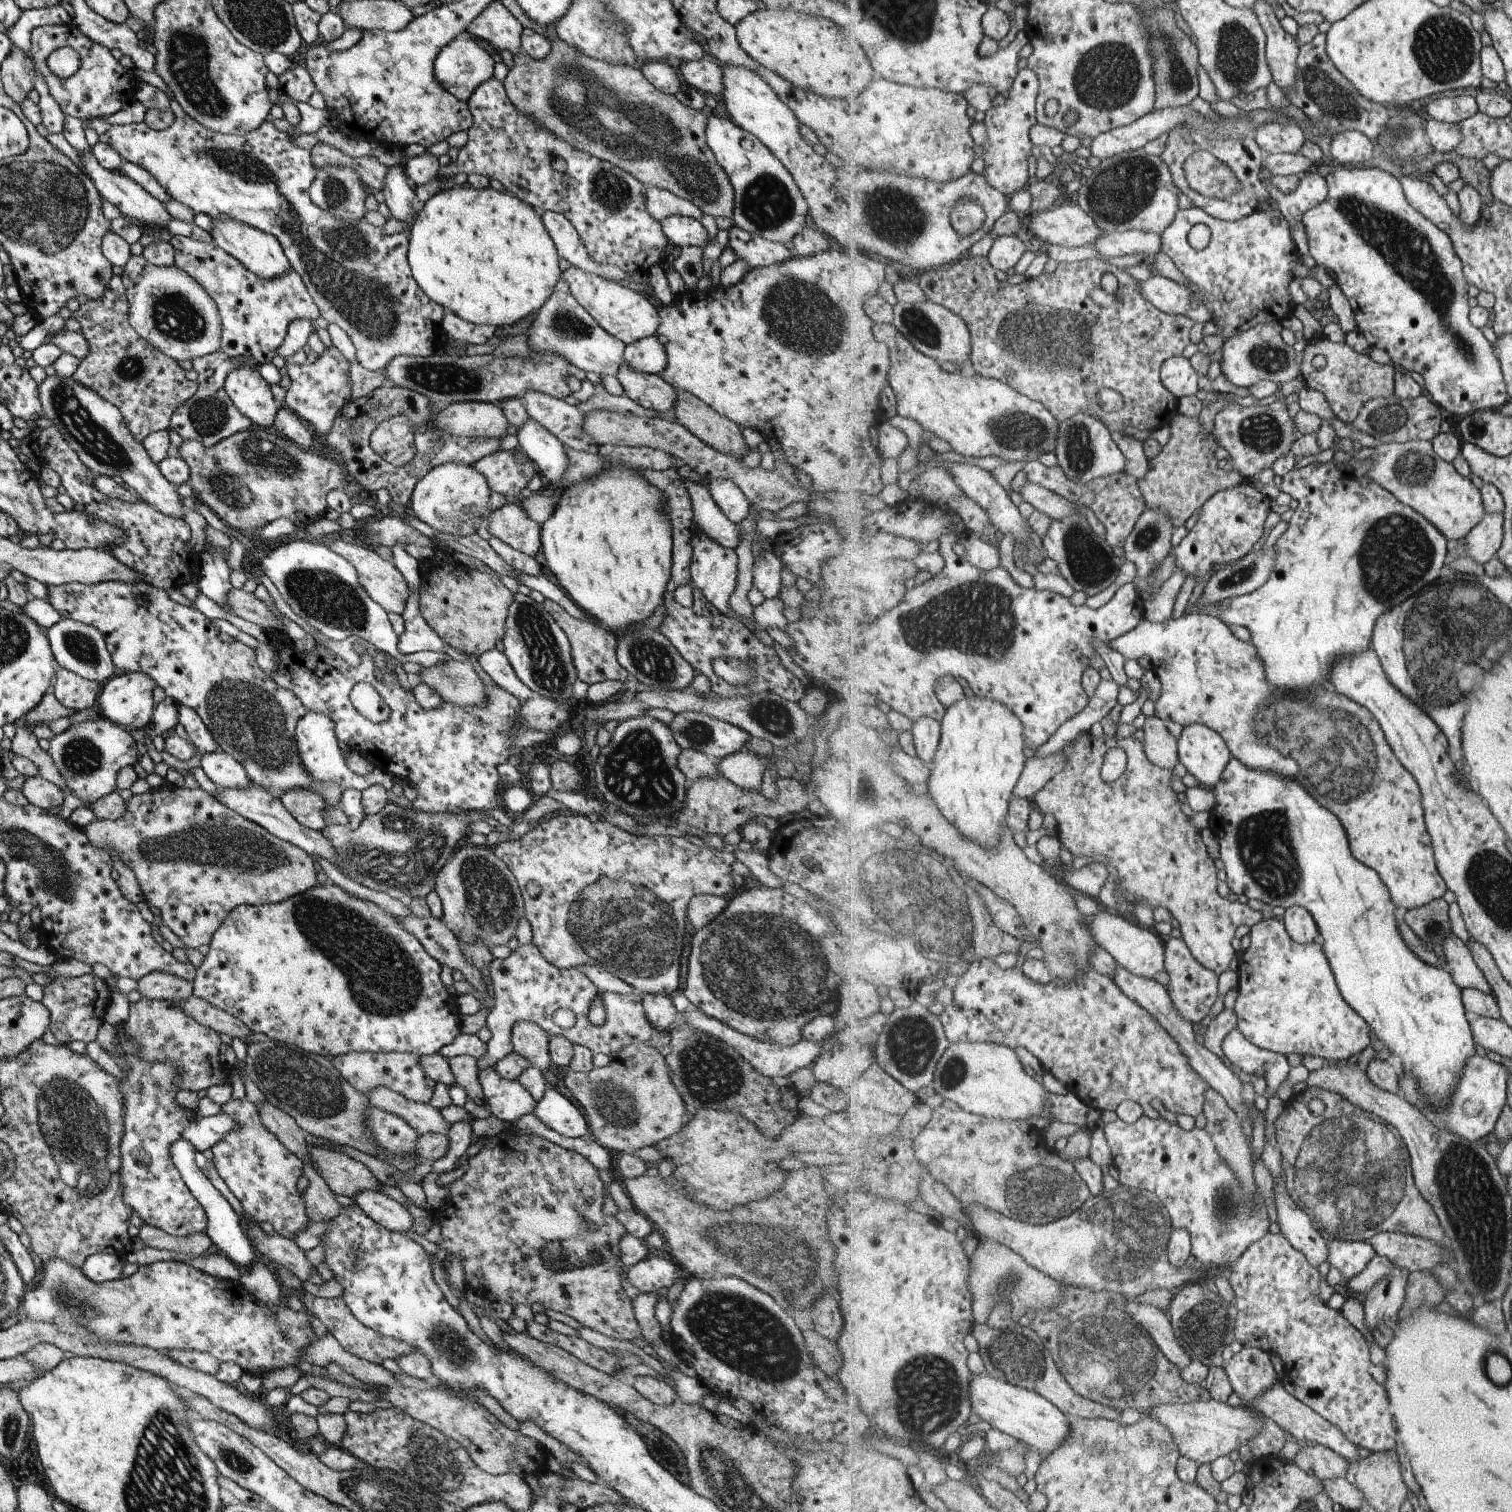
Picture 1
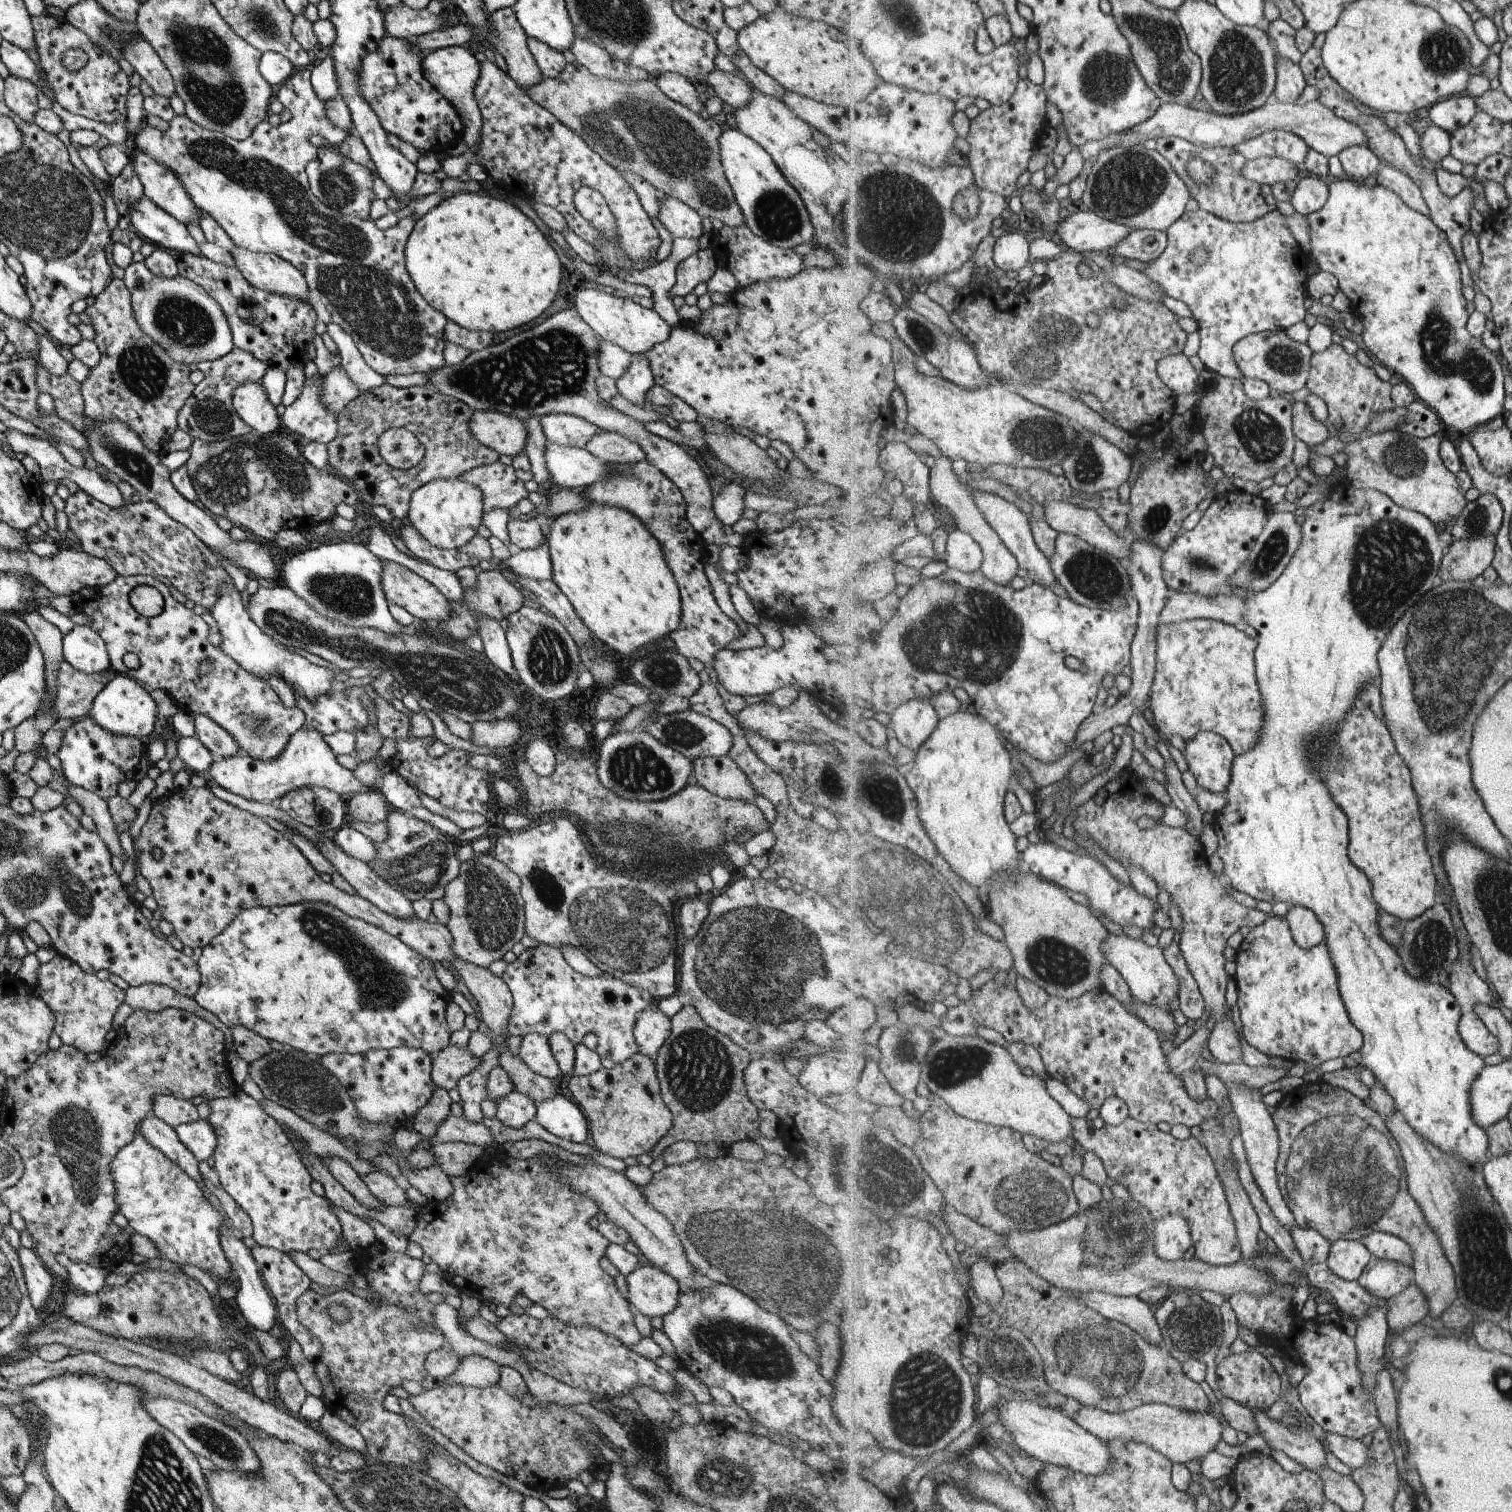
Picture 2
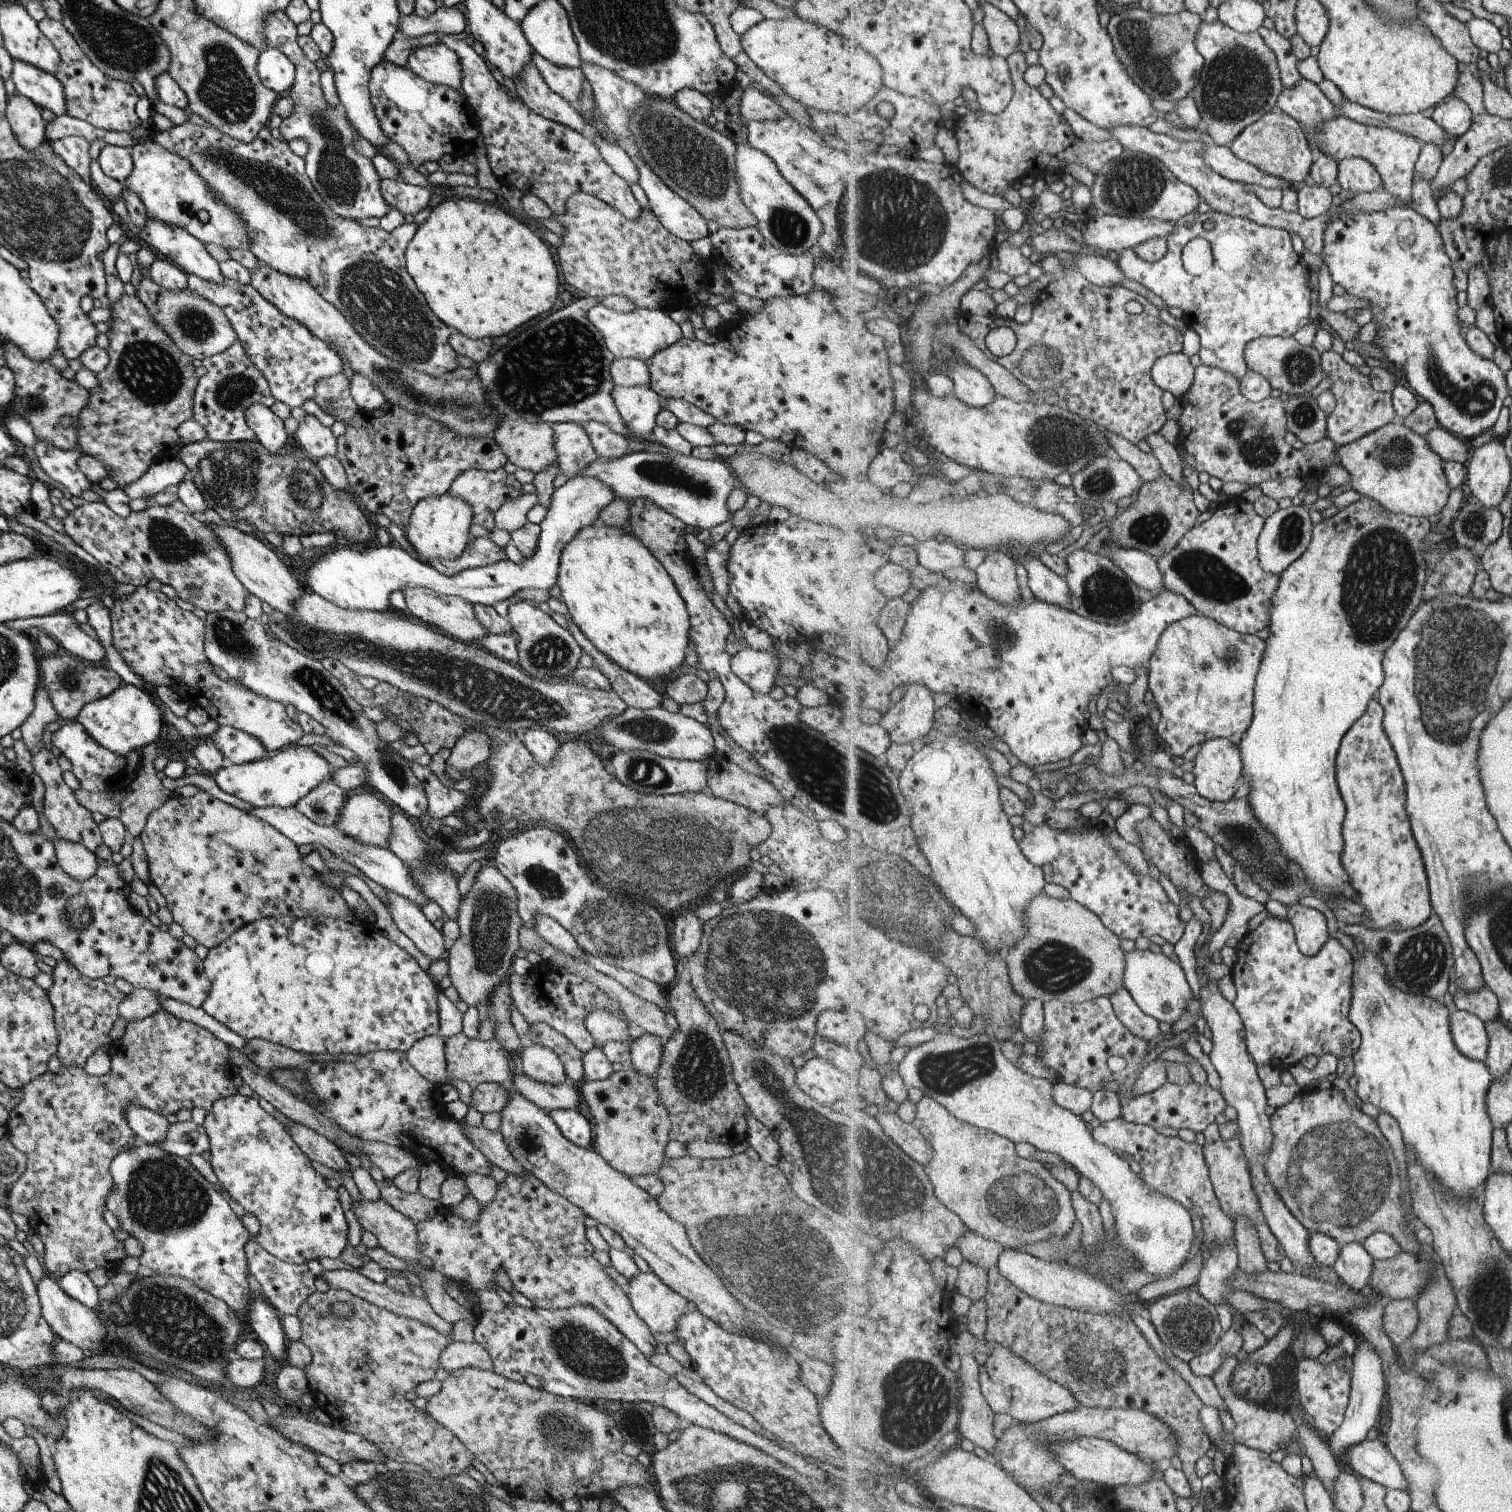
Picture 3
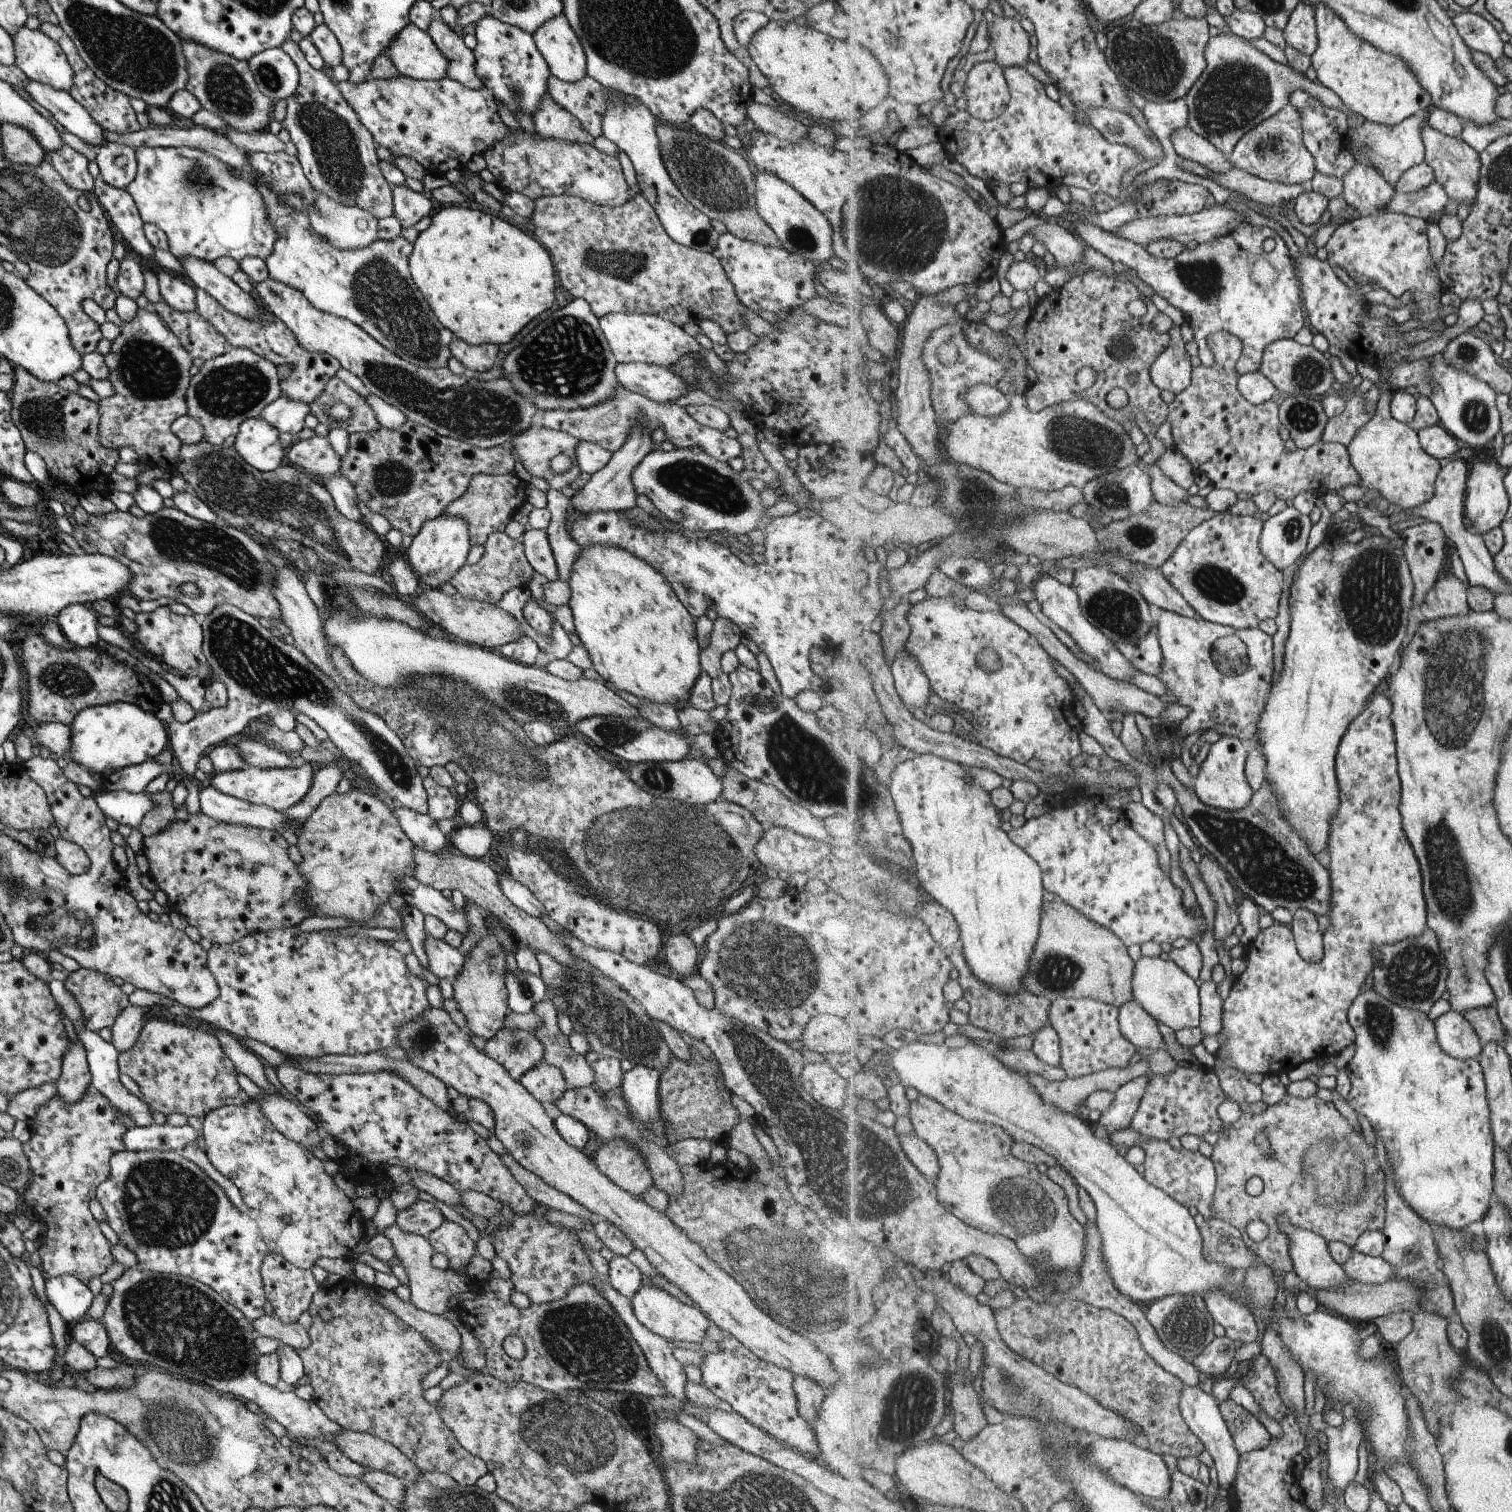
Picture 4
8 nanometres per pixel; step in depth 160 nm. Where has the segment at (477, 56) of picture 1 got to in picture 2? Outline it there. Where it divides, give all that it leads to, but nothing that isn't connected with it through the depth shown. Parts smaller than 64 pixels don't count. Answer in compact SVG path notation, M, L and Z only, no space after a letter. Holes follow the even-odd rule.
M448 46L425 53L421 63L423 78L430 82L434 89L446 98L455 112L460 116L464 126L462 137L467 144L467 155L478 151L480 139L480 114L473 96L473 87L479 76L480 64L468 49L459 46Z

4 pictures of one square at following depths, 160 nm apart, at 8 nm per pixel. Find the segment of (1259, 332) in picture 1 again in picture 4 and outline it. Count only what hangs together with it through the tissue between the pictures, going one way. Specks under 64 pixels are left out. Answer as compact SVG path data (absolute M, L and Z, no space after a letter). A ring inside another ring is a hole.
M1279 339L1272 342L1262 356L1262 373L1276 386L1277 390L1290 395L1311 395L1321 398L1331 391L1333 372L1326 353L1316 346L1301 345L1297 340Z

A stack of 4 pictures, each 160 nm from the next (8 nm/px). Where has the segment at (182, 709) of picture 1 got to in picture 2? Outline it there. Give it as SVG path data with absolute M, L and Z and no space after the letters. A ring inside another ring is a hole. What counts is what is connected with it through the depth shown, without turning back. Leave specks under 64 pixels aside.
M196 714L193 715L192 719L194 722L194 736L201 744L206 746L213 761L239 753L238 746L233 738L210 718Z

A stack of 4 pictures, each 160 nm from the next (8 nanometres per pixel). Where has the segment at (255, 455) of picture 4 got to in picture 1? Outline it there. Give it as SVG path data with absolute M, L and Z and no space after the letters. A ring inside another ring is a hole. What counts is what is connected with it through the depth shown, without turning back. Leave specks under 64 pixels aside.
M243 365L242 367L235 367L230 373L225 375L222 387L225 394L235 405L235 408L243 416L246 416L253 425L271 426L279 403L273 399L269 385L263 380L255 366Z

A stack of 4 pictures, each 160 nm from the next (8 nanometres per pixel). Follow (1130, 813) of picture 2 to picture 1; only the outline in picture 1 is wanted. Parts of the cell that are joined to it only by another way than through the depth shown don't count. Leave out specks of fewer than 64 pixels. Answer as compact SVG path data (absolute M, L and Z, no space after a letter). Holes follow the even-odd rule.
M1083 733L1064 748L1066 767L1057 773L1051 782L1040 790L1033 798L1033 805L1041 814L1052 814L1057 822L1057 835L1062 845L1073 856L1086 855L1089 858L1105 856L1108 863L1117 871L1115 890L1119 900L1128 904L1148 906L1150 910L1165 907L1171 912L1180 925L1182 937L1187 941L1195 958L1198 958L1208 969L1223 974L1229 970L1235 948L1231 946L1235 932L1241 924L1254 926L1263 921L1264 914L1253 910L1249 904L1227 900L1217 892L1217 865L1209 856L1207 846L1203 842L1201 829L1197 828L1191 818L1181 810L1181 802L1177 792L1173 790L1171 781L1174 772L1155 764L1146 753L1146 743L1141 735L1117 738L1102 734L1099 738L1091 733ZM1121 747L1129 755L1127 772L1117 782L1108 783L1103 780L1102 766L1108 750Z

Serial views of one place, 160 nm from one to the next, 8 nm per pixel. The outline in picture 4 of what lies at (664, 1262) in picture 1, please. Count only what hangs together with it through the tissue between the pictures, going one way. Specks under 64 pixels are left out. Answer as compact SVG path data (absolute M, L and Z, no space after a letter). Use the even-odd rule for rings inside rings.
M640 1284L630 1298L630 1303L635 1318L640 1324L668 1342L679 1340L679 1342L700 1343L705 1336L705 1329L709 1325L709 1320L695 1305L683 1304L677 1298L655 1285L646 1286Z

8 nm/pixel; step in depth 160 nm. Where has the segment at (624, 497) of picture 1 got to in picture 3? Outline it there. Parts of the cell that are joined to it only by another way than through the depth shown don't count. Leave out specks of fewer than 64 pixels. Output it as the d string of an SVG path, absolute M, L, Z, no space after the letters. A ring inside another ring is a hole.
M597 521L577 532L579 534L565 544L558 559L556 585L561 591L560 600L566 607L568 620L581 630L595 650L605 654L621 670L641 680L645 678L651 682L660 679L665 683L671 679L671 674L679 673L683 662L690 663L686 656L689 652L689 618L672 579L653 554L629 531Z

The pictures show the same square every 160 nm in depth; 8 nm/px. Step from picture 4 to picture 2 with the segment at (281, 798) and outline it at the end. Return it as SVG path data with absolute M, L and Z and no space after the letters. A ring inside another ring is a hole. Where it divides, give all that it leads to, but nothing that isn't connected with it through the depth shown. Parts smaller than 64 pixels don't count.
M301 727L288 738L285 748L273 760L261 762L253 760L245 753L213 761L205 772L205 777L213 780L219 788L241 796L245 800L269 802L275 804L283 794L303 786L318 786L341 794L362 793L368 791L367 785L355 778L353 771L347 770L337 762L336 754L327 746L323 735L315 729Z

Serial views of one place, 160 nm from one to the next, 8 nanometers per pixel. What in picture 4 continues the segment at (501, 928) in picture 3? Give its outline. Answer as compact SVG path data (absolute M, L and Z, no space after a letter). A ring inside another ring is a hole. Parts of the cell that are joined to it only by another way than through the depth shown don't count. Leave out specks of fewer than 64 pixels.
M481 913L487 932L474 946L464 954L460 973L457 973L450 981L452 986L452 998L457 1003L458 1014L455 1018L465 1016L466 1030L481 1038L491 1038L499 1029L503 1028L502 1022L507 1010L507 989L504 985L505 955L503 948L489 931L494 922L505 929L499 920L488 913Z

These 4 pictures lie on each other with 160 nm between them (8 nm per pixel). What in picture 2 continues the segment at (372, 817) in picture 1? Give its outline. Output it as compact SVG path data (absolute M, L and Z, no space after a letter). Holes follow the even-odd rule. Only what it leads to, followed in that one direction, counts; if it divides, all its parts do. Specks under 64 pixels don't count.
M389 809L382 821L386 837L382 841L372 842L376 855L370 862L370 869L409 901L441 899L447 882L455 878L459 868L452 836L395 809Z

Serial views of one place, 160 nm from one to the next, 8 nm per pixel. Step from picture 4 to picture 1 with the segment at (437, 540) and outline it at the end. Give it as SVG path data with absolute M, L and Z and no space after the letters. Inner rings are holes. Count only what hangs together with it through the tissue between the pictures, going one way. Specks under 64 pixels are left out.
M446 462L429 469L413 487L408 500L411 512L426 525L442 533L470 535L487 514L489 487L486 478L472 465Z

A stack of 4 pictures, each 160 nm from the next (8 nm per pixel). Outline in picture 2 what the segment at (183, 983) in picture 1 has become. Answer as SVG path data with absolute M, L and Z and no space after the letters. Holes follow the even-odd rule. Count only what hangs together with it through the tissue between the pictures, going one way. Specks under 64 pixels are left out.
M145 983L136 987L128 987L124 991L124 1002L131 1008L144 1011L160 1011L164 1008L181 1009L206 1020L211 1026L223 1032L223 1043L227 1051L234 1050L231 1033L227 1026L223 1026L216 1016L201 1008L191 997L175 992L167 985Z

